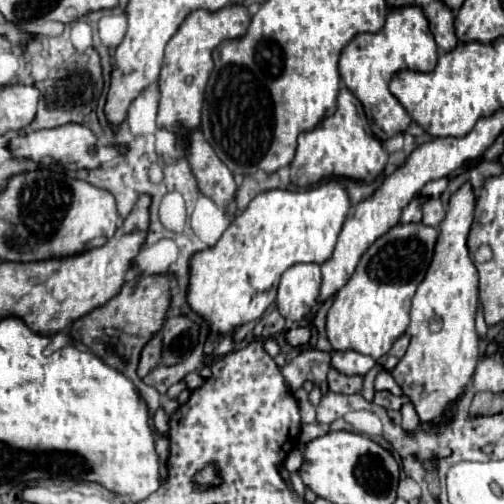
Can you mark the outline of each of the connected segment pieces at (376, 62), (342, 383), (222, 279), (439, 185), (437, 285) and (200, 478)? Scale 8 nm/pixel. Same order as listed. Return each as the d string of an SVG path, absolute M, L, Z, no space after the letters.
M405 5L403 9L389 11L381 31L359 33L343 49L339 59L339 73L343 77L343 83L363 103L369 125L381 141L403 133L411 123L411 117L407 115L403 105L397 101L395 95L389 93L391 77L401 69L431 71L437 65L437 55L439 49L435 45L435 39L431 37L427 17L423 17L423 9L419 9L419 5Z
M335 369L329 371L327 383L329 383L329 391L341 393L341 395L355 395L355 393L363 391L363 377L359 377L359 375L347 377L347 375L341 375Z
M327 181L303 191L265 191L243 213L235 215L215 247L193 255L189 303L211 325L211 337L205 343L207 355L221 335L265 313L277 297L275 291L283 271L295 263L321 265L331 257L349 209L349 193L339 181Z
M439 179L439 181L431 181L421 189L421 197L433 197L437 199L445 189L447 189L447 179Z
M469 181L463 183L449 199L447 225L445 225L445 219L439 225L439 237L435 243L433 261L425 273L425 281L419 283L417 293L413 297L411 323L407 329L407 333L411 335L409 349L399 359L395 369L391 371L395 383L403 389L403 393L415 405L419 419L433 421L435 425L445 419L447 403L457 399L469 387L475 367L479 363L479 335L475 331L475 311L477 311L477 303L479 303L479 275L469 257L469 247L467 247L467 237L469 237L471 225L475 221L475 201L477 201L477 197L475 197Z
M205 467L205 469L195 477L195 481L201 483L201 485L213 485L213 483L219 483L217 473L215 473L213 467Z

